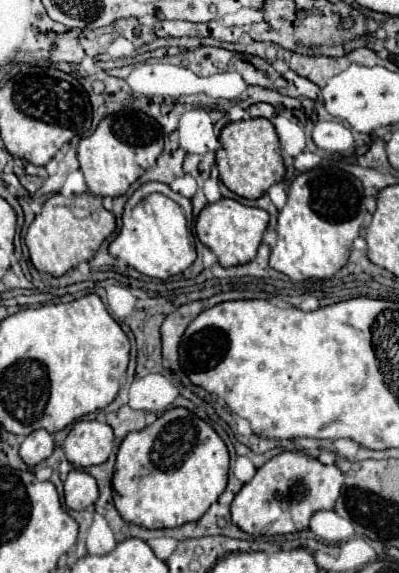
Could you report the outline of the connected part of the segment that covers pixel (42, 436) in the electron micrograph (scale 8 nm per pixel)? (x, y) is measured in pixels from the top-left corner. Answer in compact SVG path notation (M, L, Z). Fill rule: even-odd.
M38 429L34 433L30 433L24 441L22 441L22 447L20 447L20 459L28 465L28 467L34 467L38 463L42 463L44 459L48 459L54 451L54 439L52 439L52 433L44 431L44 429Z

